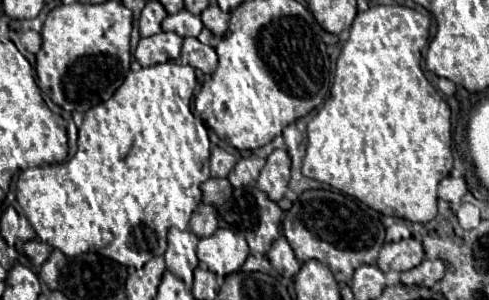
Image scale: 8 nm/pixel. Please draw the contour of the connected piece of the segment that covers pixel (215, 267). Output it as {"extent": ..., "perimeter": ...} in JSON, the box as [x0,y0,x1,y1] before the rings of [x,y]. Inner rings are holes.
{"extent":[197,229,249,275],"perimeter":[[[217,229],[211,237],[199,239],[197,257],[215,275],[229,275],[241,269],[249,255],[249,247],[243,235],[231,229]]]}

